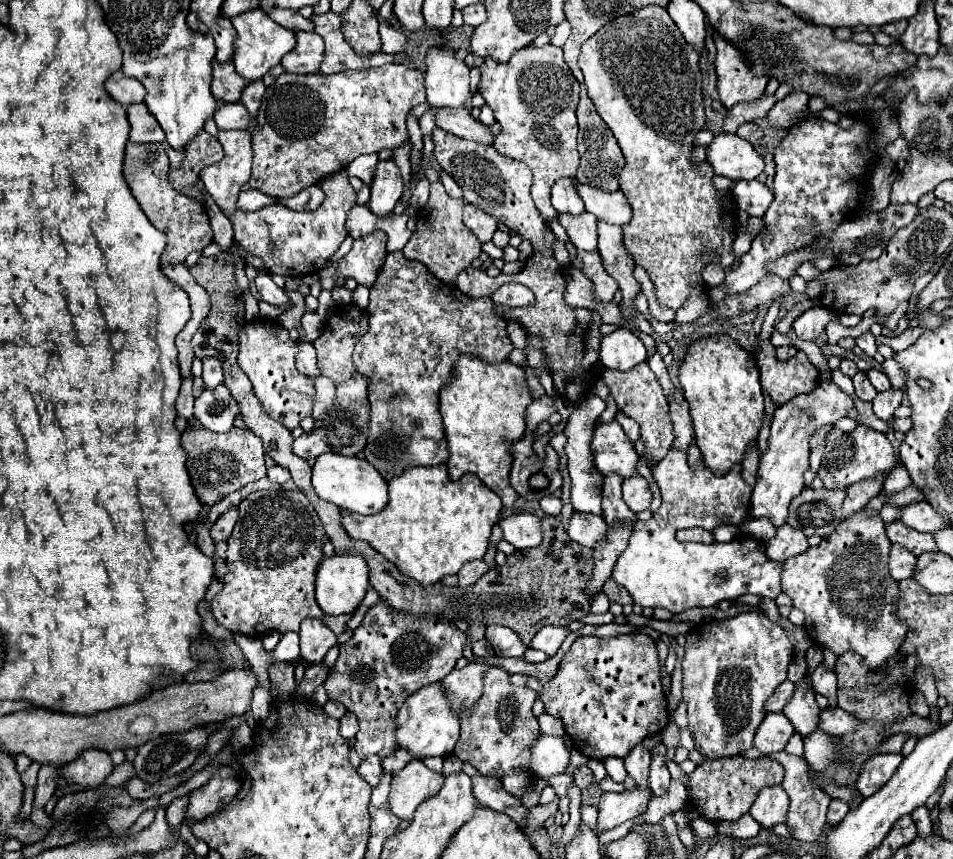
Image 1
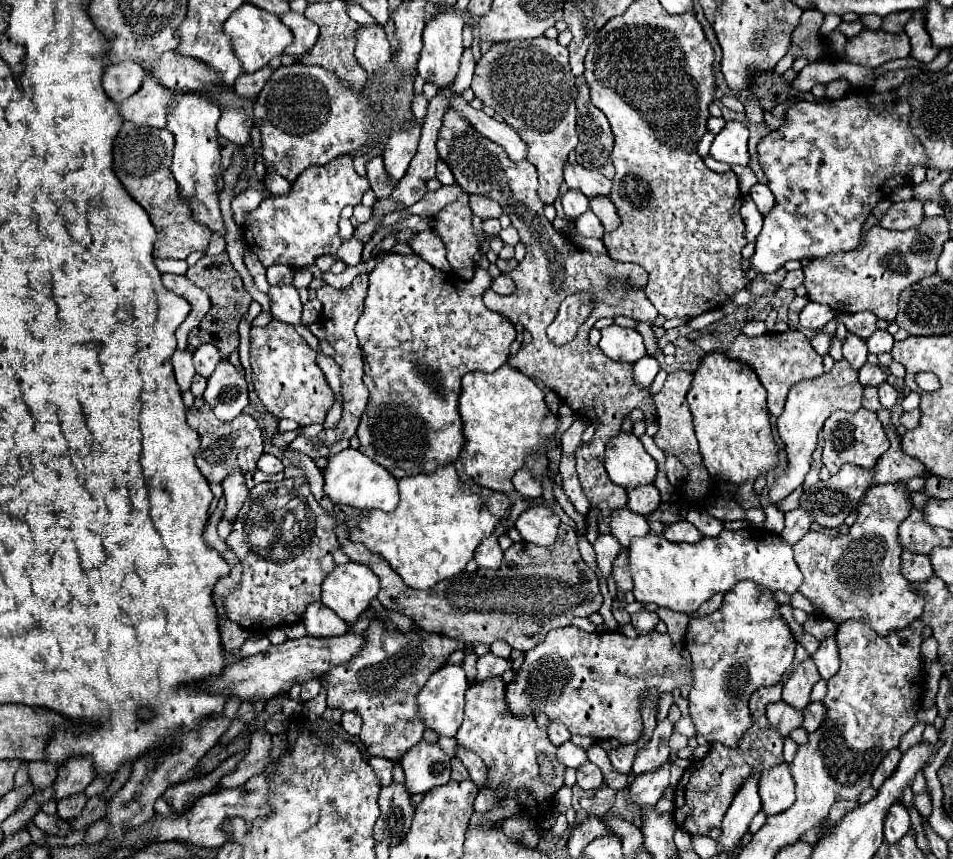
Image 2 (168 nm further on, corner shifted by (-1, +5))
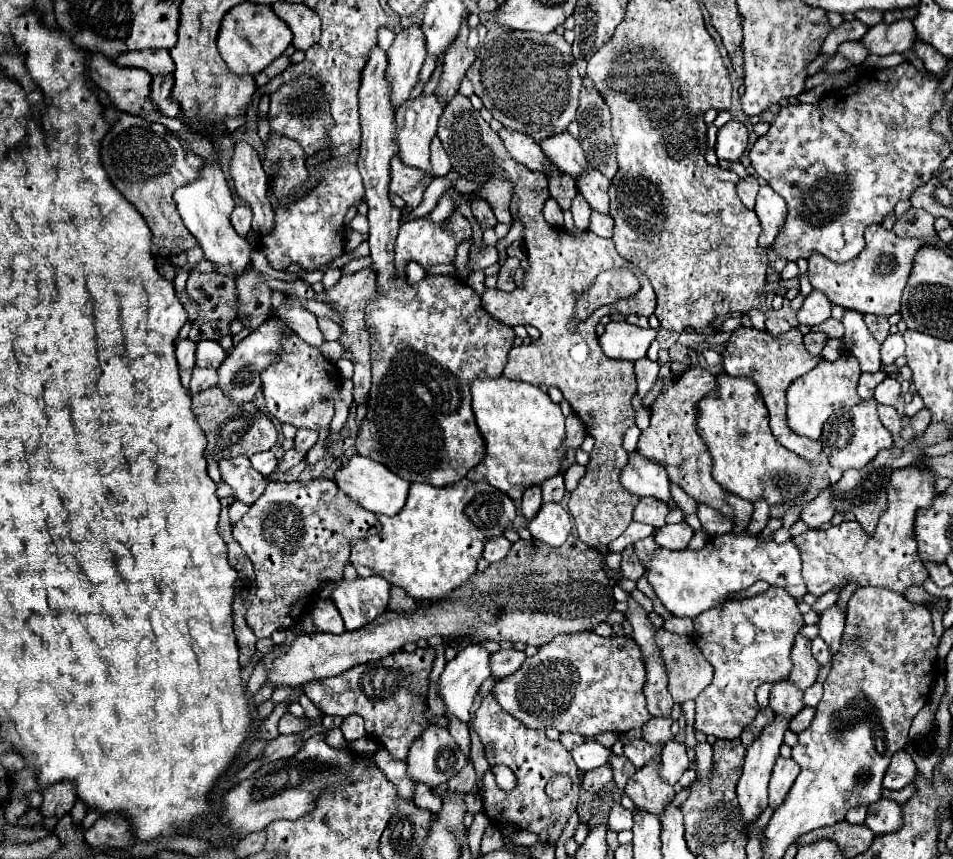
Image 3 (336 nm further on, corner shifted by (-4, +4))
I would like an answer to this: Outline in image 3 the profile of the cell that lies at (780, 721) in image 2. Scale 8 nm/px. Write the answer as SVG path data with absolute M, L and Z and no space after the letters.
M789 679L777 681L771 687L771 697L769 697L769 707L787 719L797 715L805 705L803 705L803 691L795 687Z

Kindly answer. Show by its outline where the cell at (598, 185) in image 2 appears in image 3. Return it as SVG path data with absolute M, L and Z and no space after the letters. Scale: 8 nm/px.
M569 131L547 137L547 141L541 141L541 149L551 157L551 161L555 161L561 171L569 173L573 179L577 179L579 173L587 169L583 149Z

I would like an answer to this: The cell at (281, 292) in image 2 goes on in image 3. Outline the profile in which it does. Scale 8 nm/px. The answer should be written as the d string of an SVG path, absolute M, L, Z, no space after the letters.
M287 299L277 311L275 311L275 315L281 319L281 321L285 321L291 329L293 329L293 333L297 333L305 343L309 343L311 347L319 347L319 345L323 345L325 343L325 337L323 337L323 333L321 333L321 329L319 329L319 323L317 323L317 317L311 313L311 311L307 311L307 309L303 309L303 305L297 301L297 299Z

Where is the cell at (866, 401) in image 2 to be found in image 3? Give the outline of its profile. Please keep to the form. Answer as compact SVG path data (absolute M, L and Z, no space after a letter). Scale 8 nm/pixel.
M879 405L879 417L881 417L881 423L883 427L889 431L889 433L901 433L903 429L903 419L901 415L895 411L895 407L887 407L887 405Z

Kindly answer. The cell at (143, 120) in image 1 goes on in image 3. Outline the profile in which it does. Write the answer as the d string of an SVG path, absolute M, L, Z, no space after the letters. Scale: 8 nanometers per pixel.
M167 73L167 75L153 77L153 83L151 83L151 101L157 105L157 109L165 117L177 117L179 115L179 105L171 99L173 81L175 81L173 73Z

